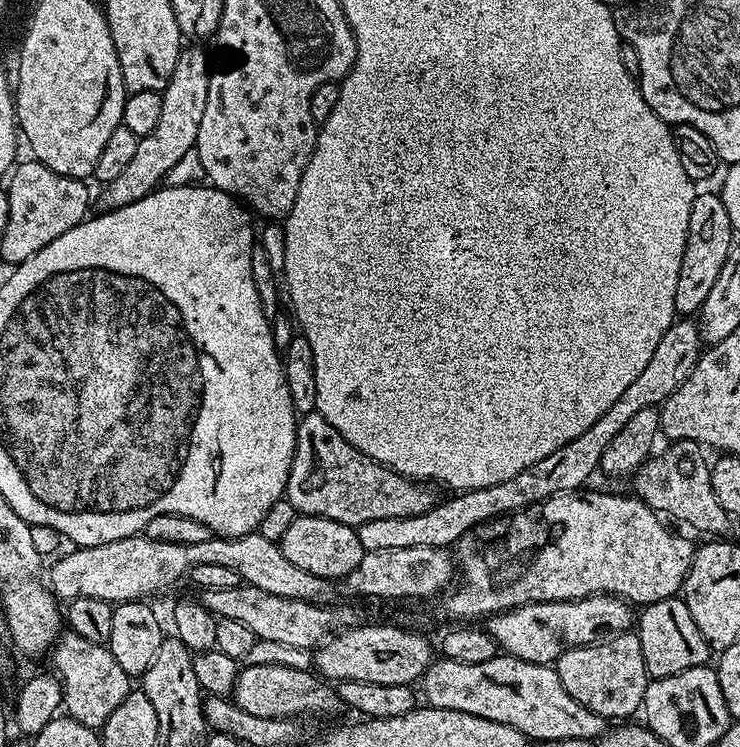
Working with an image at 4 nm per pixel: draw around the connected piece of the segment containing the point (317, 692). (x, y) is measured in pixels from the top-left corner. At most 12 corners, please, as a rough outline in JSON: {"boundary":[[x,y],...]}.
{"boundary":[[247,665],[231,699],[258,718],[332,716],[340,696],[312,670]]}

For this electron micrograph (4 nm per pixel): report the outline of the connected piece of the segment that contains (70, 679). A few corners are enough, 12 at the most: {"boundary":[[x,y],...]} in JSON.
{"boundary":[[71,630],[53,669],[67,715],[97,730],[134,684],[105,645]]}

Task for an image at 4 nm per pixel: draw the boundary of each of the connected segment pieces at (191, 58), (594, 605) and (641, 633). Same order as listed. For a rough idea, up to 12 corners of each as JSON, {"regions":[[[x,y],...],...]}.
{"regions":[[[181,47],[160,93],[158,126],[130,166],[99,189],[101,209],[130,206],[165,183],[196,146],[210,63]],[[619,596],[523,604],[487,617],[501,653],[551,665],[627,632]],[[679,595],[634,631],[653,680],[703,668],[710,646]]]}

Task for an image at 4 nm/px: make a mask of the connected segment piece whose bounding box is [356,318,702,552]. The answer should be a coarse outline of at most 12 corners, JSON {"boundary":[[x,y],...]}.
{"boundary":[[677,319],[646,370],[574,442],[510,482],[356,528],[365,552],[451,549],[474,526],[583,489],[614,434],[700,359]]}

